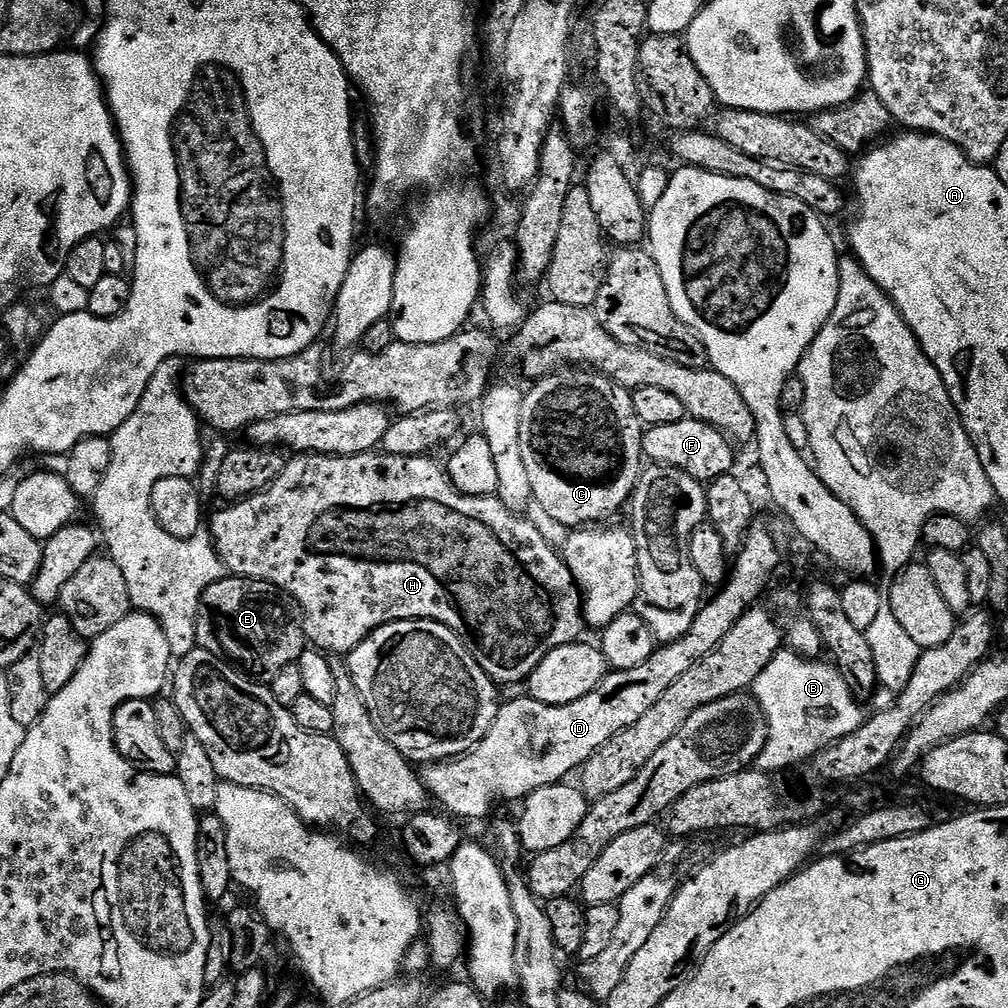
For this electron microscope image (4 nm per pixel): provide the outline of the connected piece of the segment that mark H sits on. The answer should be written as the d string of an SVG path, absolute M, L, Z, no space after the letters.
M373 450L363 452L357 456L319 456L313 452L307 454L296 454L285 463L282 474L278 474L278 478L269 488L265 488L262 492L256 492L252 496L245 496L235 502L229 503L227 506L220 506L216 513L211 513L210 524L212 520L212 528L210 527L210 535L212 543L216 546L216 552L220 555L220 561L224 563L225 569L233 576L242 576L245 580L261 580L267 584L272 584L275 588L279 588L288 593L297 604L300 605L301 612L304 613L304 635L307 643L311 647L325 654L347 654L353 652L364 639L374 630L378 630L382 626L386 626L390 622L398 622L399 620L433 620L442 626L446 626L450 630L454 630L454 634L467 646L469 654L478 662L478 666L487 674L490 679L497 685L503 686L508 684L518 684L527 681L528 675L538 666L538 662L542 662L542 658L546 658L546 654L550 654L550 650L554 650L563 644L571 644L579 641L580 628L582 629L582 597L580 589L577 588L570 570L564 565L563 555L553 545L548 544L544 540L542 534L532 525L528 518L517 514L513 509L506 507L502 501L495 495L491 496L467 496L461 492L457 492L448 482L447 471L443 467L440 468L434 461L428 460L427 455L423 456L395 456L394 454L385 454L383 450Z

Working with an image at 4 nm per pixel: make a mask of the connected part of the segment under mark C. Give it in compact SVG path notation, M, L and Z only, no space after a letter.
M572 366L567 370L550 372L539 377L532 389L524 392L522 406L522 462L530 482L532 500L542 506L567 530L581 526L596 526L607 516L612 516L620 507L627 505L636 489L642 471L645 429L638 414L634 414L632 392L618 386L599 372L581 370Z

